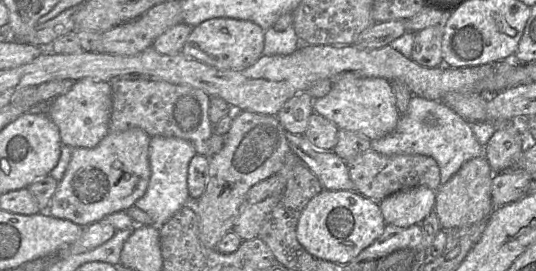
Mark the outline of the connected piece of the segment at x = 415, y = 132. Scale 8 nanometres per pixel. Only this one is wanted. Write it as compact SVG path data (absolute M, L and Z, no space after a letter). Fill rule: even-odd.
M412 96L409 108L401 115L395 130L383 138L371 140L371 149L386 156L425 155L433 158L440 168L440 185L442 185L465 162L485 157L485 146L477 141L470 122L440 101Z

